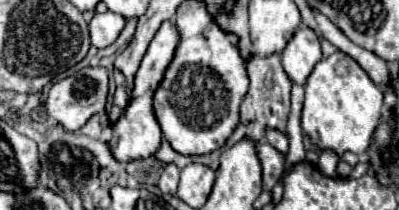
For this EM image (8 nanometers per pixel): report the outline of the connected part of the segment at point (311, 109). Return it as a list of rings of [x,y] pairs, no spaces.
[[[337,51],[321,59],[305,83],[305,101],[301,111],[301,129],[309,135],[311,143],[321,151],[335,151],[343,157],[345,151],[355,155],[365,153],[373,129],[381,117],[383,93],[369,79],[369,75],[349,55]]]

